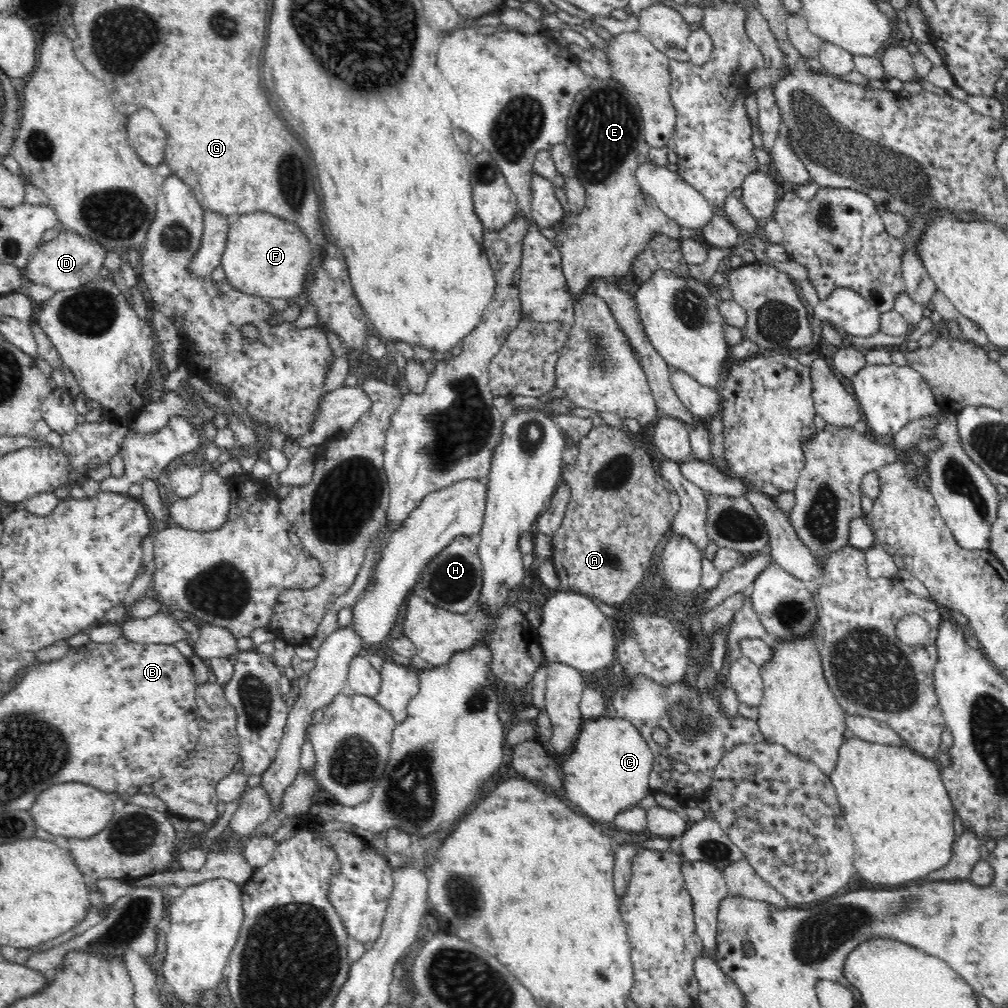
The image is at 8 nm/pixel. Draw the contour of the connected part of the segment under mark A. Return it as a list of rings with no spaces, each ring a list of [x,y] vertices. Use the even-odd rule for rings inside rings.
[[[606,424],[593,426],[593,429],[590,430],[586,436],[583,436],[577,445],[580,451],[578,459],[574,464],[563,466],[562,477],[569,486],[571,497],[567,504],[564,518],[562,518],[562,524],[560,524],[560,528],[554,532],[554,536],[551,537],[553,565],[559,578],[560,590],[580,592],[592,600],[621,607],[625,603],[629,603],[631,598],[630,594],[636,590],[636,586],[653,570],[657,552],[668,537],[667,533],[670,529],[670,524],[672,524],[674,516],[676,516],[678,510],[680,510],[679,496],[672,484],[662,475],[658,474],[657,469],[654,468],[655,462],[650,454],[648,454],[644,448],[635,446],[634,443],[632,443],[632,439],[630,439],[624,431]]]

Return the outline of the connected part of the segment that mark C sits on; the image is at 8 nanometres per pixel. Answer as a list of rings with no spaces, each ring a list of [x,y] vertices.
[[[607,715],[583,720],[570,757],[560,768],[566,798],[595,824],[616,827],[619,813],[651,802],[654,792],[648,784],[648,776],[654,759],[654,752],[631,722]]]

